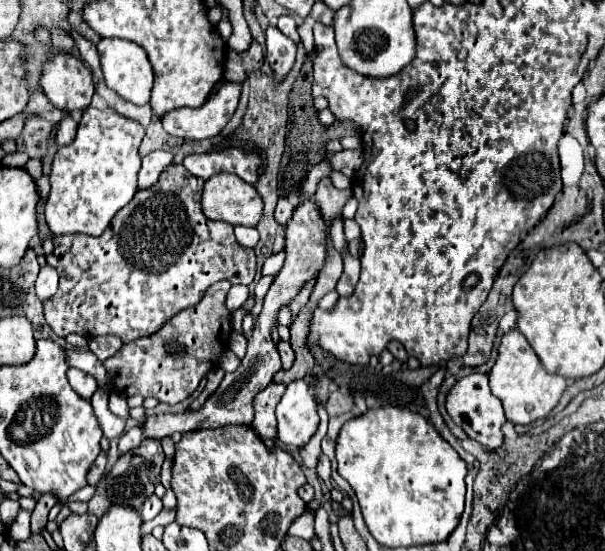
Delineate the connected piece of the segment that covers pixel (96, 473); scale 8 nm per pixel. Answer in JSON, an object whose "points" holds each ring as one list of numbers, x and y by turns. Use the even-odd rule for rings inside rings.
{"points":[[101,451,99,457,95,459,95,465,93,465,91,471,87,473,87,483,89,483,89,485,97,485,97,483,99,483,99,479,101,479,103,473,105,473,105,463,107,463,107,457,105,457,105,453]]}

